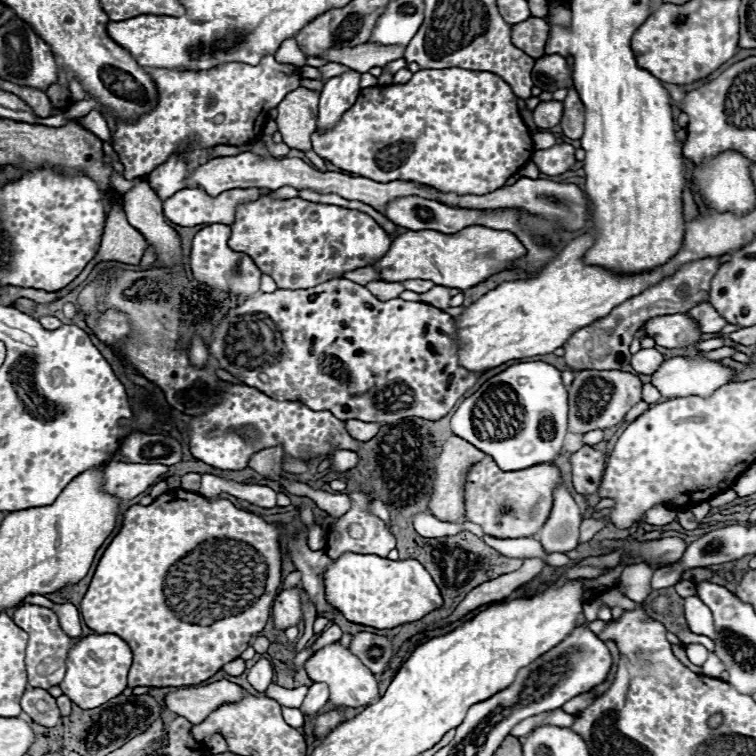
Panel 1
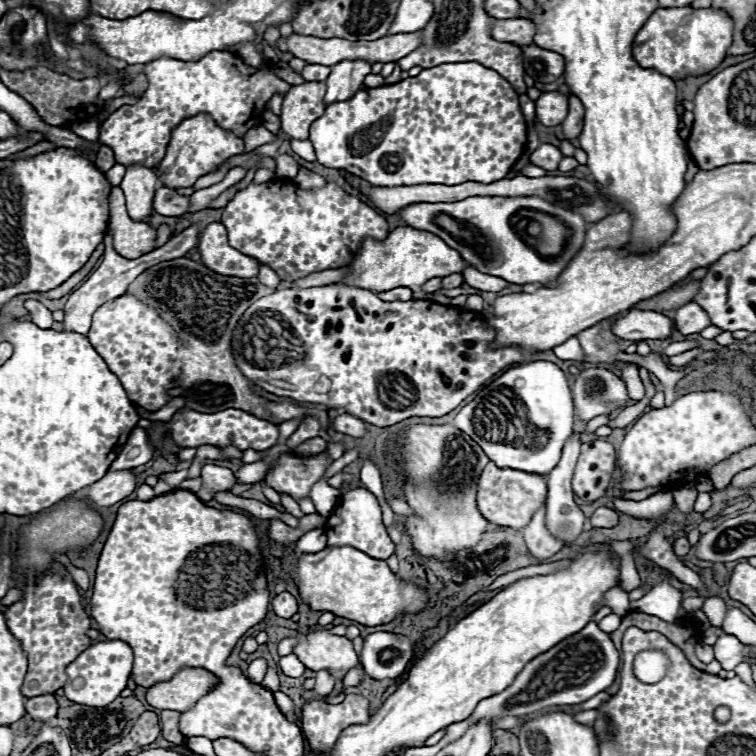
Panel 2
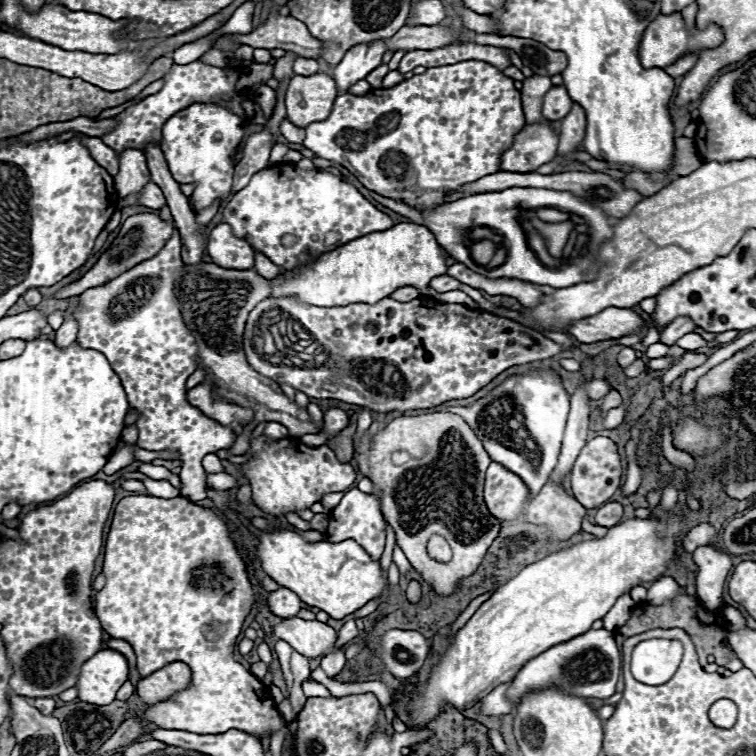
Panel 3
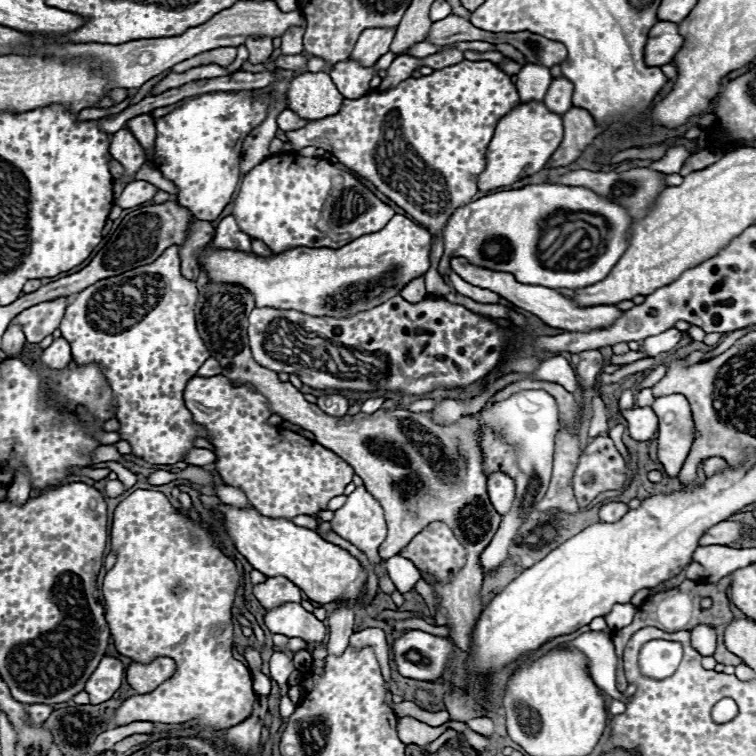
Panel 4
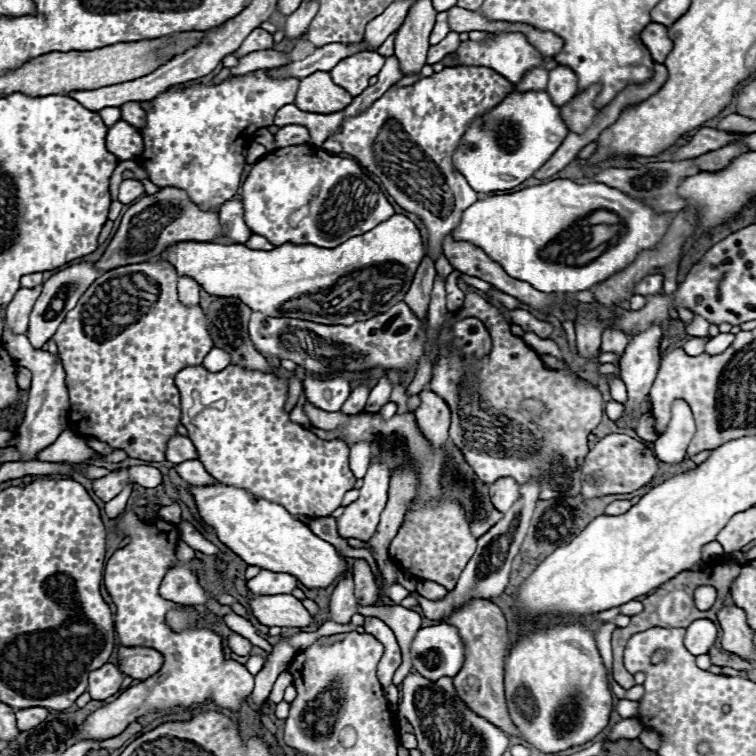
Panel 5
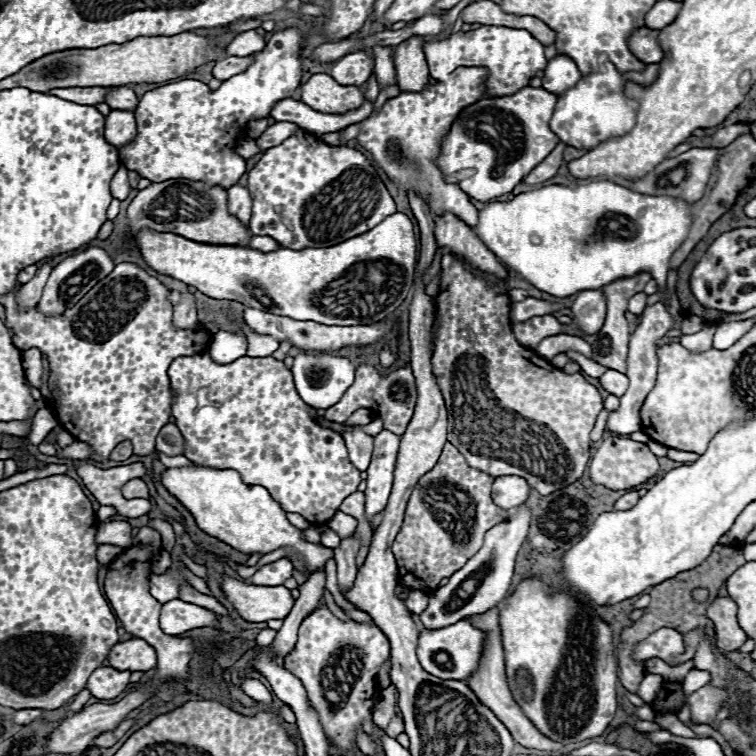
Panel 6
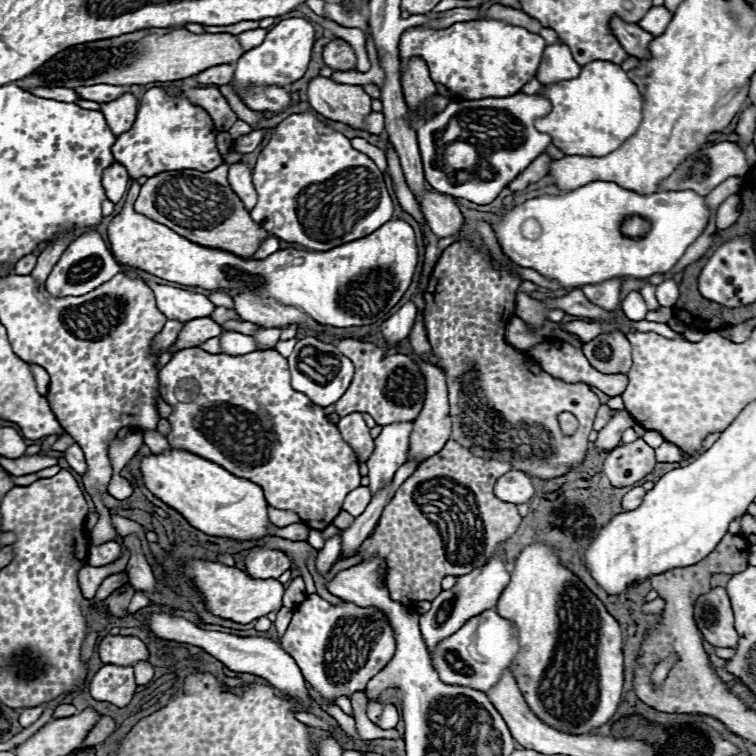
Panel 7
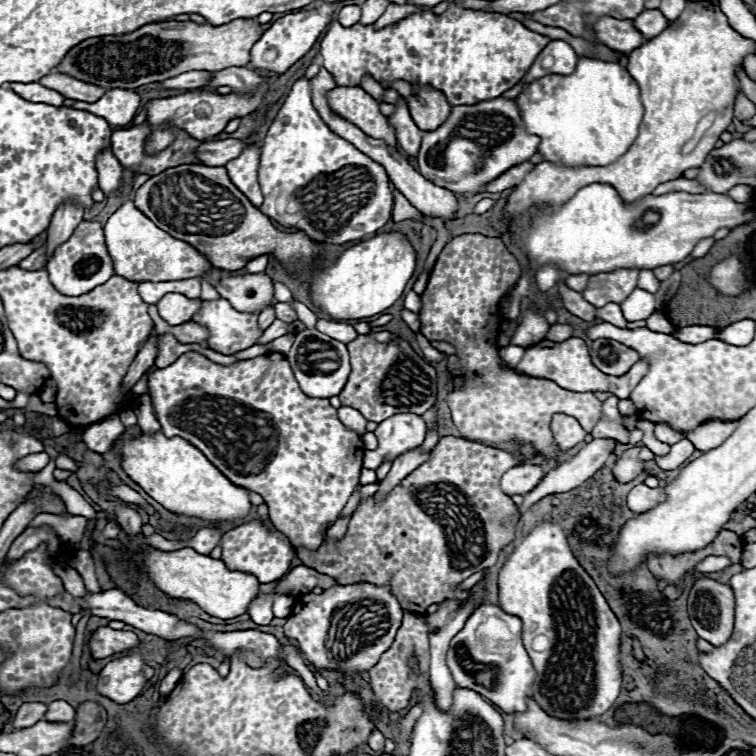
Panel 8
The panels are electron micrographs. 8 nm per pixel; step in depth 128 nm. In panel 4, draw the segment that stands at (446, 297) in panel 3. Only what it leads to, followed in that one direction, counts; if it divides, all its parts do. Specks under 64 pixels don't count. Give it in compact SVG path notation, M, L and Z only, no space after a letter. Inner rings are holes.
M456 294L456 302L476 314L482 314L482 316L490 316L490 318L508 318L508 308L500 306L500 304L480 304L480 302L474 302L472 298L466 298L462 294Z

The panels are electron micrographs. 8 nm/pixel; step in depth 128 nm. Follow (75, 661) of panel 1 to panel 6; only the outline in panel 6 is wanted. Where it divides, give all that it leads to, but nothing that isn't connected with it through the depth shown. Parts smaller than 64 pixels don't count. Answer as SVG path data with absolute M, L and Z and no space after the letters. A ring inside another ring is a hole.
M100 666L90 674L86 688L92 692L94 698L110 700L126 690L126 686L130 684L128 678L130 672L120 672L112 666Z

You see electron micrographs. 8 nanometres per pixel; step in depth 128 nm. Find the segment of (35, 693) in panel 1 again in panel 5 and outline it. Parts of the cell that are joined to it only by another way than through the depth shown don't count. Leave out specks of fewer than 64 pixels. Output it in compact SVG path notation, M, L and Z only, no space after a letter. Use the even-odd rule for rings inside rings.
M34 706L34 708L20 708L16 710L16 720L18 720L18 730L24 730L24 728L36 728L36 724L44 722L48 716L48 710L46 708L40 708L40 706Z

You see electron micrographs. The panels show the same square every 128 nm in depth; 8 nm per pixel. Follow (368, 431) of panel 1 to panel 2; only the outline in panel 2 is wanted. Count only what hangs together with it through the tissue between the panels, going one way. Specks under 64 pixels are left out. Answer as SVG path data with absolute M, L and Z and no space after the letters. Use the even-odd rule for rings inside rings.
M340 414L332 422L332 430L354 436L354 438L362 438L366 434L366 424L360 418L354 418L350 414Z

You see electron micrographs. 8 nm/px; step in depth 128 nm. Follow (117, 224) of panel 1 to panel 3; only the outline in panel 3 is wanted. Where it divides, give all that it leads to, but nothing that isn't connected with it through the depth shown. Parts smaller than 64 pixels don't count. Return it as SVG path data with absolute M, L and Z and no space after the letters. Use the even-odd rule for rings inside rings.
M136 214L136 216L130 216L126 222L122 222L122 226L120 226L120 230L118 230L118 236L116 236L116 240L112 242L110 250L98 258L98 262L94 264L94 268L88 270L88 272L78 280L78 284L68 284L68 286L64 286L64 288L56 294L56 298L78 296L78 294L86 292L88 288L100 286L100 284L104 284L106 280L112 280L112 278L120 276L120 272L130 270L130 268L134 268L136 264L140 264L140 262L144 262L144 260L156 256L156 252L160 252L160 248L162 248L162 246L166 244L166 240L172 236L172 228L174 228L174 224L168 224L168 222L160 220L160 216L156 216L156 214Z

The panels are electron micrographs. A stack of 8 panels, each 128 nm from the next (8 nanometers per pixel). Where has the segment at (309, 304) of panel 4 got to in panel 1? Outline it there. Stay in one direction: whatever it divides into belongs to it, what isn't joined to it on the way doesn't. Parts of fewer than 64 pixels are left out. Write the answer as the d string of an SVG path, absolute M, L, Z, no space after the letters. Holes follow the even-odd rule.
M474 224L456 234L442 234L436 230L410 230L406 234L400 234L392 240L386 256L372 266L380 270L382 280L386 282L430 280L436 286L468 290L488 280L490 276L508 270L508 264L512 264L512 260L520 260L520 256L526 256L526 248L512 232Z

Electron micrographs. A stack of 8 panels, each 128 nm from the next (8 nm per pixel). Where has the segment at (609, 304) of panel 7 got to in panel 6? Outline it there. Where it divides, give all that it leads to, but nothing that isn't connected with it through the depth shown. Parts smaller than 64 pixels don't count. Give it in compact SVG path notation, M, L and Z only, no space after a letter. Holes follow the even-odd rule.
M600 290L580 292L570 310L574 314L576 328L586 336L598 334L598 330L604 326L606 300L604 300L604 294Z

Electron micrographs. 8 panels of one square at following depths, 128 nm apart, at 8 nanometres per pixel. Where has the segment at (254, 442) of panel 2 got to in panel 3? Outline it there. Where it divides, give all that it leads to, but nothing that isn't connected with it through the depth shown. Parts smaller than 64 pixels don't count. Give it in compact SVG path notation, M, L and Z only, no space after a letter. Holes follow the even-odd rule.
M174 228L172 238L154 258L120 274L110 284L80 294L82 308L78 312L78 342L82 348L102 352L120 376L130 408L140 412L140 418L136 420L140 432L138 446L152 452L180 452L176 462L180 462L182 468L182 496L198 502L206 498L206 472L202 468L202 458L208 452L230 448L236 440L236 432L234 428L222 426L204 416L186 400L186 380L198 368L200 358L196 354L198 348L194 336L180 316L176 298L176 288L182 278L180 246L180 234ZM268 422L262 434L264 434L266 438L270 438L270 440L280 440L280 438L288 438L288 430L286 430L286 428L282 426L282 424L278 424L278 422Z

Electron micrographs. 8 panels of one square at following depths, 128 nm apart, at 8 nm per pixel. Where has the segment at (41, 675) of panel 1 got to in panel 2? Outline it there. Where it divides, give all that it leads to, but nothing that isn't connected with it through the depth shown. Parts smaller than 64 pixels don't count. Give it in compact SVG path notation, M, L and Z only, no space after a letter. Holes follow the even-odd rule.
M48 572L42 578L38 578L36 582L18 584L18 588L24 592L24 598L14 602L12 606L8 606L4 616L6 616L6 624L8 624L10 632L22 642L24 652L28 656L28 674L22 684L22 694L28 698L40 696L40 694L54 694L58 688L62 688L66 684L66 672L64 672L66 666L72 660L76 660L76 656L80 652L84 652L84 648L90 646L90 638L84 634L90 628L90 618L84 612L78 588L70 578L64 580L62 576Z

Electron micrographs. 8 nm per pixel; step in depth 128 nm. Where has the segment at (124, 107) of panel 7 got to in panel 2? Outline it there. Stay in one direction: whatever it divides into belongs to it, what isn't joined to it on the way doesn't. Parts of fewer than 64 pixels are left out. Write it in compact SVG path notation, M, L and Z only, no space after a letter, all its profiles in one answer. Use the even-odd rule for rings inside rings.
M142 166L126 168L126 176L120 184L126 196L126 208L132 220L150 222L154 214L154 194L158 188L158 178L154 170Z

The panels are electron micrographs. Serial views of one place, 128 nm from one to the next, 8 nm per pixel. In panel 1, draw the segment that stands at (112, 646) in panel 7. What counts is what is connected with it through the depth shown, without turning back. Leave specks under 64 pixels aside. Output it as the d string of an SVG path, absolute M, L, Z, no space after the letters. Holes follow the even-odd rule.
M220 680L208 686L190 686L180 688L164 698L166 708L188 718L192 724L204 722L220 704L234 704L242 700L246 690L228 680Z

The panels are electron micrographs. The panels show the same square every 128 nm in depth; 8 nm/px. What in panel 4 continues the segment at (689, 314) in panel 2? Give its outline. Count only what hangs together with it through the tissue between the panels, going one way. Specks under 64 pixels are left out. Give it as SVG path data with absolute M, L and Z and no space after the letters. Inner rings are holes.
M670 328L668 332L662 332L662 334L658 334L658 336L648 336L646 340L642 340L642 350L648 352L650 358L654 358L654 356L658 356L660 352L672 350L672 348L678 344L680 338L682 338L682 332L676 330L676 328Z

